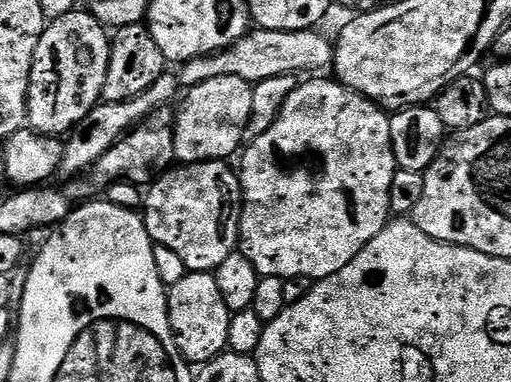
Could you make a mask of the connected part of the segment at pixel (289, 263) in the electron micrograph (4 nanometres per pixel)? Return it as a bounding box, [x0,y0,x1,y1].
[241,77,397,281]

